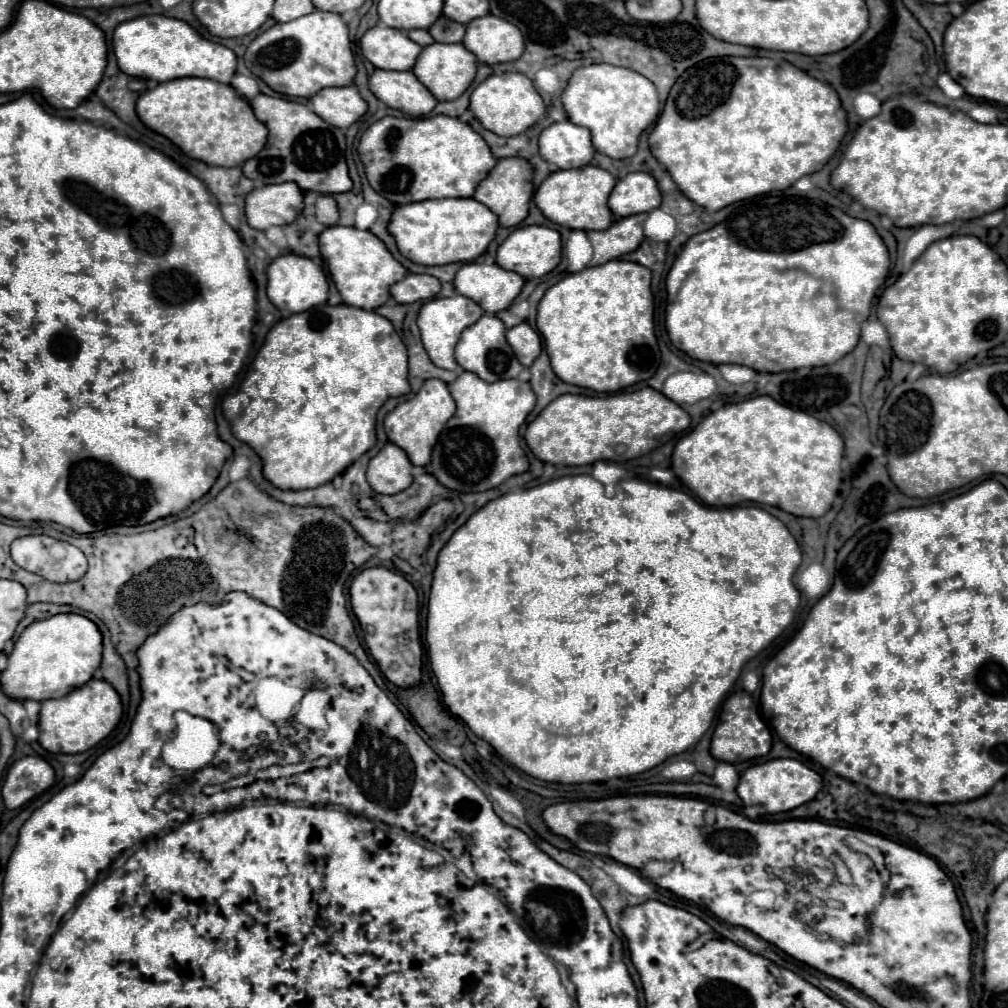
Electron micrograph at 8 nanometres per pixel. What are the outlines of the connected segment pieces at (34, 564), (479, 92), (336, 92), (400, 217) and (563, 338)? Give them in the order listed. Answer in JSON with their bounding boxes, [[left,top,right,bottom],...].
[[12,535,88,583],[470,73,546,137],[310,85,368,129],[388,199,498,265],[536,259,660,393]]

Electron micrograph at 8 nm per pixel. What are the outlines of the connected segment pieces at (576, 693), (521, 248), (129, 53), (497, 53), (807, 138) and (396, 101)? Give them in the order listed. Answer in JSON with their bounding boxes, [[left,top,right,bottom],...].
[[426,475,802,783],[496,225,562,279],[112,15,236,83],[462,15,526,65],[650,57,848,211],[370,69,436,117]]

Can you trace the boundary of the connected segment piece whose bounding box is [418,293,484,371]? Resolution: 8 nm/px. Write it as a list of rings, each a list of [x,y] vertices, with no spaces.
[[[452,295],[452,297],[436,297],[432,301],[428,301],[422,309],[420,309],[420,315],[418,315],[418,327],[420,327],[420,333],[422,333],[422,343],[424,343],[424,349],[426,353],[430,355],[430,361],[436,365],[436,367],[442,367],[442,369],[450,369],[450,371],[456,371],[458,369],[458,363],[454,359],[454,345],[458,343],[460,339],[460,333],[474,325],[480,317],[484,315],[484,311],[480,309],[480,305],[476,305],[472,299],[464,297],[464,295]]]

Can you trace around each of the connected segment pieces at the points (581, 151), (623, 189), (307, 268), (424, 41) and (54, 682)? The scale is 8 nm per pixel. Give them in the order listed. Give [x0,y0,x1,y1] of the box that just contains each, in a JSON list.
[[538,121,594,169],[608,173,662,217],[268,253,330,313],[406,29,434,47],[2,615,102,701]]

